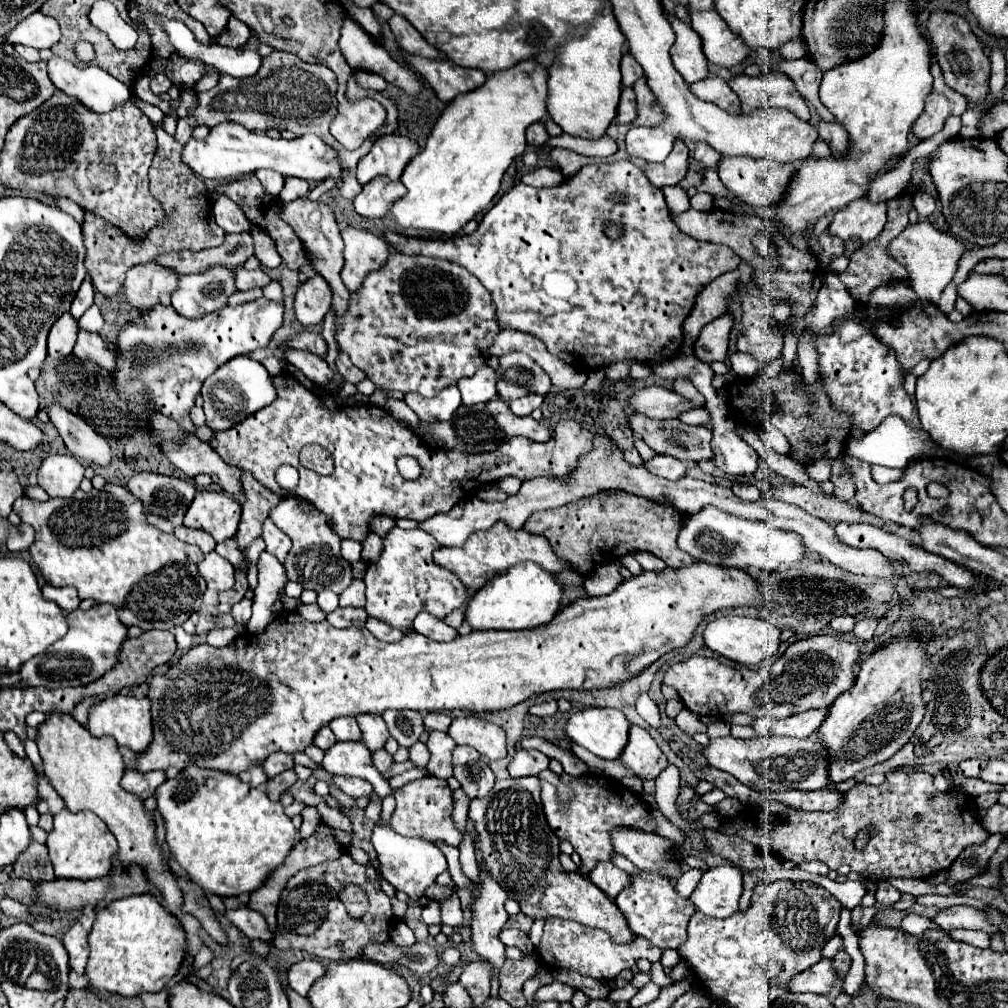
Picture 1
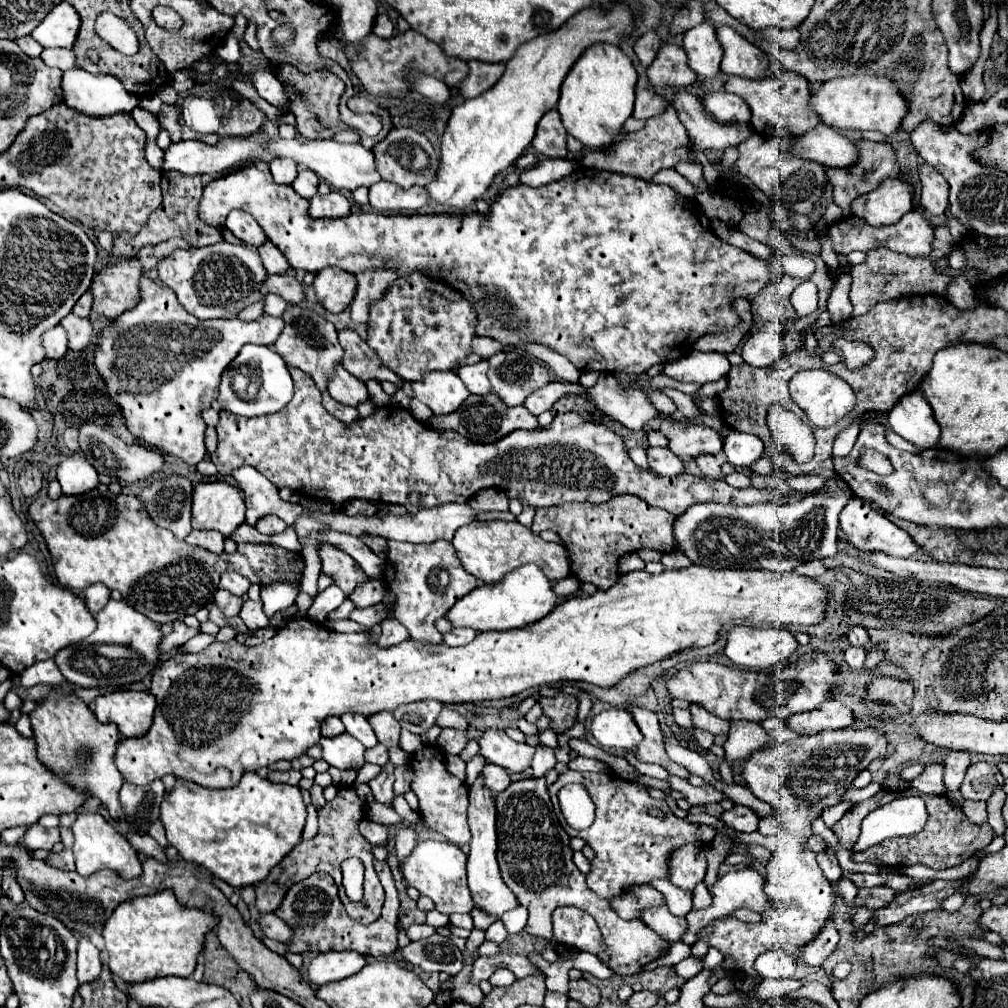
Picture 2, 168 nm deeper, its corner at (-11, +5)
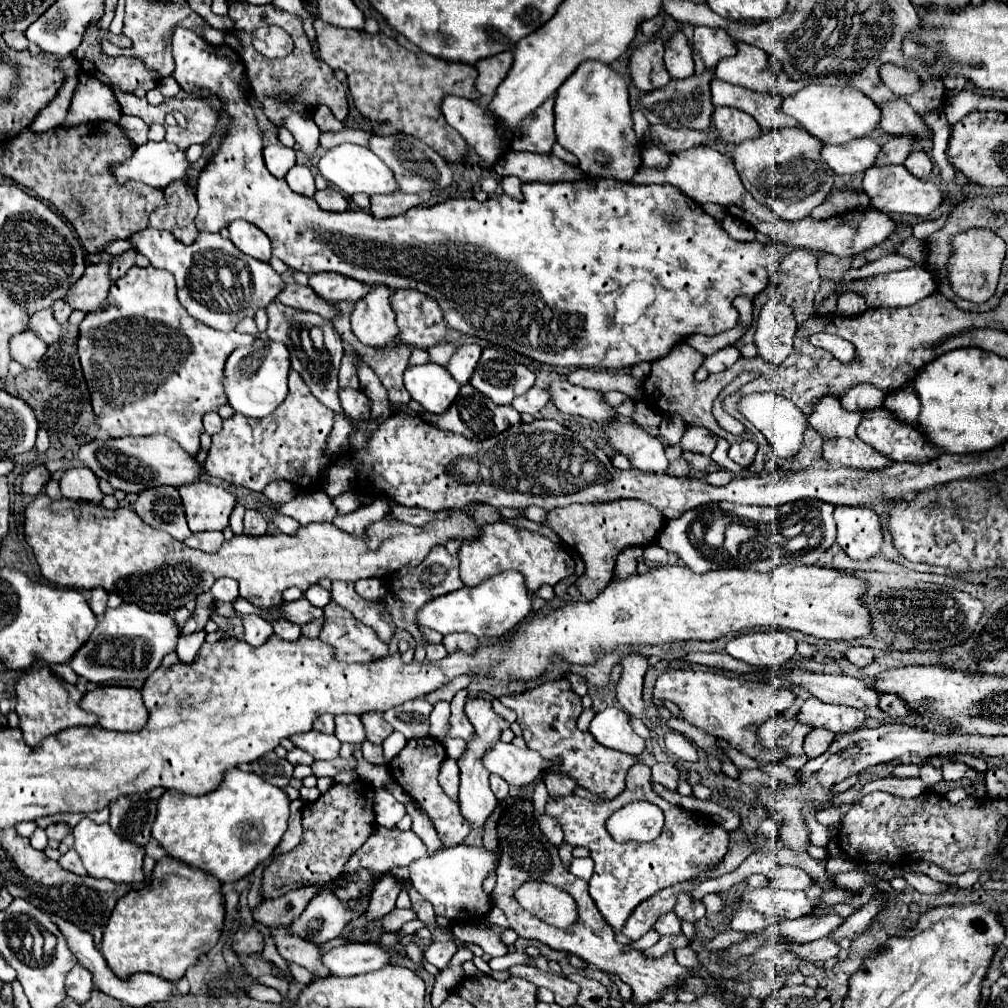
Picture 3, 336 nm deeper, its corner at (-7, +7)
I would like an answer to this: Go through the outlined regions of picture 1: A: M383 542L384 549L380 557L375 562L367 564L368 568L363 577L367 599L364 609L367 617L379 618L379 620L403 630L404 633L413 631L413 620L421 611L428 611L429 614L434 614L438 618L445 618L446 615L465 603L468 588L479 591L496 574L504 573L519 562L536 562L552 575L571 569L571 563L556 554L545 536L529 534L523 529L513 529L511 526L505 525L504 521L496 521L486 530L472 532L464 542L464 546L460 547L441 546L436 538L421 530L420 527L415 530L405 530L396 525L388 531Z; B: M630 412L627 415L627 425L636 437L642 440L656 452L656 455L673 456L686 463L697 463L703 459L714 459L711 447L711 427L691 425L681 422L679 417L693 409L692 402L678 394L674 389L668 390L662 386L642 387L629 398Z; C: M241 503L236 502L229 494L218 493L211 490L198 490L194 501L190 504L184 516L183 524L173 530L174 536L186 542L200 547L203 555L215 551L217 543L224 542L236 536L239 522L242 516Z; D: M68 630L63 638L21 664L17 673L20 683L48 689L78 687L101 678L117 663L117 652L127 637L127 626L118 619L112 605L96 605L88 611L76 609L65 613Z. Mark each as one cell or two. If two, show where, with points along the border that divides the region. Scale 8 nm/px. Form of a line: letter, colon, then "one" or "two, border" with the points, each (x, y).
A: two, border (441, 547), (432, 554), (432, 560), (437, 565), (451, 571), (466, 589)
B: two, border (632, 411), (642, 412), (647, 417), (656, 419), (678, 419)
C: two, border (183, 524), (204, 529), (216, 543)
D: one

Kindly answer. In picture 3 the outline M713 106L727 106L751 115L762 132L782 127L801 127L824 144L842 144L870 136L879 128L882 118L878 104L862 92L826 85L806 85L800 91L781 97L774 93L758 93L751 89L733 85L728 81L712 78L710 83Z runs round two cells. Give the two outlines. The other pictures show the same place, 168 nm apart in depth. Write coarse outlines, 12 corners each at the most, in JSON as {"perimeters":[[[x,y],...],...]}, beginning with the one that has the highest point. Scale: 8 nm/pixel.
{"perimeters":[[[714,77],[713,106],[744,111],[762,132],[798,126],[784,98]],[[806,85],[782,108],[824,144],[870,136],[882,118],[862,92]]]}

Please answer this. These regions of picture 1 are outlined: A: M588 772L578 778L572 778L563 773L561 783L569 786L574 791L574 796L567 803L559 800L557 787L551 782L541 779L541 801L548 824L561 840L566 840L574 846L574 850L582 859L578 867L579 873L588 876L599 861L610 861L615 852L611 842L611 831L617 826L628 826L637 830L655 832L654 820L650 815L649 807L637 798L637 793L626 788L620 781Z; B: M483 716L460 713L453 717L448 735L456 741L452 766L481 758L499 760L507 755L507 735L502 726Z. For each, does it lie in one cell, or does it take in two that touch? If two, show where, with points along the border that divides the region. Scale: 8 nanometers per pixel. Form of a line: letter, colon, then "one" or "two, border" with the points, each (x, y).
A: one
B: two, border (457, 745), (471, 745), (482, 757)

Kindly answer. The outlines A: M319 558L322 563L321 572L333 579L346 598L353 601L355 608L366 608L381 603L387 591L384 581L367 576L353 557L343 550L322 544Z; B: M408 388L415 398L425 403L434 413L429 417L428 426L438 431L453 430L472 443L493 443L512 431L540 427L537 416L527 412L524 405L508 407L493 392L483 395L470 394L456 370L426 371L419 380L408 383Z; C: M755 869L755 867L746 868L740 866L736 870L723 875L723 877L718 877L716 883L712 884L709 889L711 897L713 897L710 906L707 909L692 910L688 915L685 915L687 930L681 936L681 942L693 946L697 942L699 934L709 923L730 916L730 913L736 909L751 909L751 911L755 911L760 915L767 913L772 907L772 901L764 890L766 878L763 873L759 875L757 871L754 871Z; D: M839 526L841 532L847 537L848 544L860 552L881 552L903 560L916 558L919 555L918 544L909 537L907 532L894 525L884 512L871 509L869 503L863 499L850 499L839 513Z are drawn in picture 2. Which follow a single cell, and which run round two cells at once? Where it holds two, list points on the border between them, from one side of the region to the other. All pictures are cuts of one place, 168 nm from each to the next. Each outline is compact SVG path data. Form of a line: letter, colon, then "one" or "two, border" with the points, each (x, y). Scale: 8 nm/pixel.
A: two, border (371, 579), (360, 584), (350, 597)
B: two, border (469, 393), (452, 412), (442, 415), (433, 414)
C: one
D: one

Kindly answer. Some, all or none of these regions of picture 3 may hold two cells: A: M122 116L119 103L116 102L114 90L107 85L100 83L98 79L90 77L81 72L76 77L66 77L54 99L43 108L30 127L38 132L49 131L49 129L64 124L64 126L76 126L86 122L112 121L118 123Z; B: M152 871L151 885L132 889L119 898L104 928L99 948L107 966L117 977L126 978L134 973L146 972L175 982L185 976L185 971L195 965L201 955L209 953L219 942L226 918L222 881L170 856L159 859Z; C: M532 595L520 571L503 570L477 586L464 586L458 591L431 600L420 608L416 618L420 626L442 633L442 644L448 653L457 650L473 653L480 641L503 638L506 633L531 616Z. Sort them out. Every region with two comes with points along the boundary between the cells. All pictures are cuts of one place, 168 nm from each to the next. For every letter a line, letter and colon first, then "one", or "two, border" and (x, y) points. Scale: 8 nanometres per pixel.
A: two, border (77, 76), (77, 82), (71, 93), (64, 123)
B: one
C: two, border (444, 636), (450, 632), (466, 631), (474, 634), (480, 640)

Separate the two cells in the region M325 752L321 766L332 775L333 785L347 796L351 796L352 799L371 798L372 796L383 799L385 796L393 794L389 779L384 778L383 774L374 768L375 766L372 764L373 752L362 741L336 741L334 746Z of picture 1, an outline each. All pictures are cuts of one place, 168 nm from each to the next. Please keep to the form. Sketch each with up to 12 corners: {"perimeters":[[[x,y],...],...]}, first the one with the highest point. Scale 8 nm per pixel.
{"perimeters":[[[336,741],[321,766],[329,774],[361,778],[374,796],[393,794],[362,741]],[[333,774],[337,789],[352,799],[374,796],[361,778]]]}

